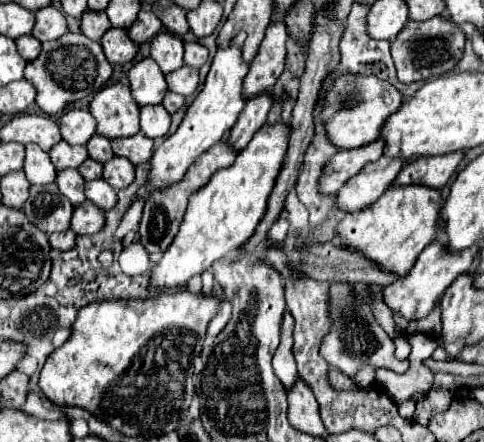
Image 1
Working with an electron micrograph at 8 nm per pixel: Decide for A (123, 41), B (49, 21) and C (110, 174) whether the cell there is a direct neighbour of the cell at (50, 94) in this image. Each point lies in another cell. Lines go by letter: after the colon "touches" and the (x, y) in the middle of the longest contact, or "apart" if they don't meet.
A: touches (105, 55)
B: touches (54, 39)
C: apart

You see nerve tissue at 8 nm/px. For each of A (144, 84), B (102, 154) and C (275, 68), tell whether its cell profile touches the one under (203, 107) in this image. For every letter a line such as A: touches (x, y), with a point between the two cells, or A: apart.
A: apart
B: apart
C: touches (243, 83)

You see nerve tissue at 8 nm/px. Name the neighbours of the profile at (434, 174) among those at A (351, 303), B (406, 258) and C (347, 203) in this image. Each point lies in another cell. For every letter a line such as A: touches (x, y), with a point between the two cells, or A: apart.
A: apart
B: touches (417, 184)
C: touches (399, 171)

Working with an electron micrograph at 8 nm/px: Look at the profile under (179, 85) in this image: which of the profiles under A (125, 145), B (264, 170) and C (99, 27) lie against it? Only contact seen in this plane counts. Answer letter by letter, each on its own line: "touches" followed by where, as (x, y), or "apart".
A: apart
B: apart
C: apart

